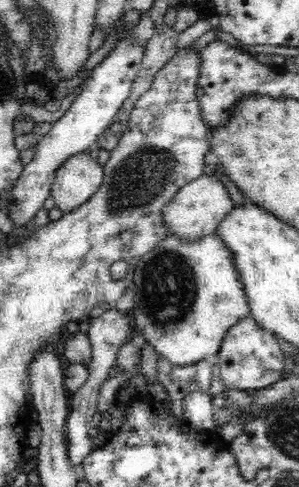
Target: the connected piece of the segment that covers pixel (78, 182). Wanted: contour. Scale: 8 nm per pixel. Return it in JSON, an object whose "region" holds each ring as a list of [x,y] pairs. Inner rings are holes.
{"region":[[[88,152],[76,153],[62,162],[51,184],[51,196],[63,213],[88,201],[103,182],[103,166]]]}

